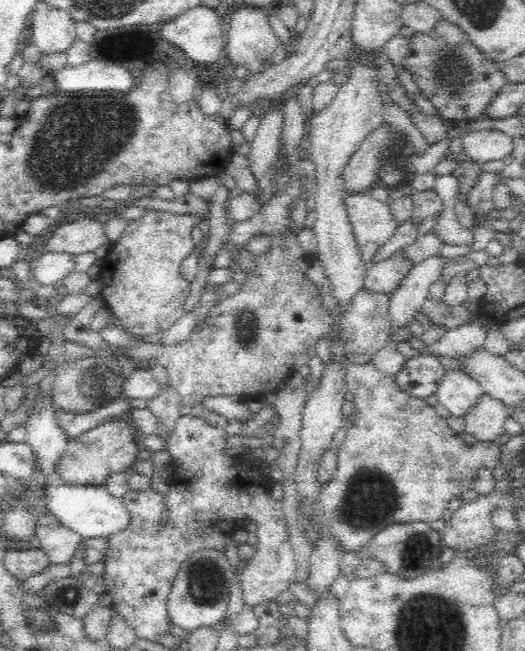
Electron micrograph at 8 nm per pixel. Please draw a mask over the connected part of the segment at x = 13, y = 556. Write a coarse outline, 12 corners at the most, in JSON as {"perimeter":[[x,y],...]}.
{"perimeter":[[41,549],[8,550],[6,569],[23,581],[50,561]]}

